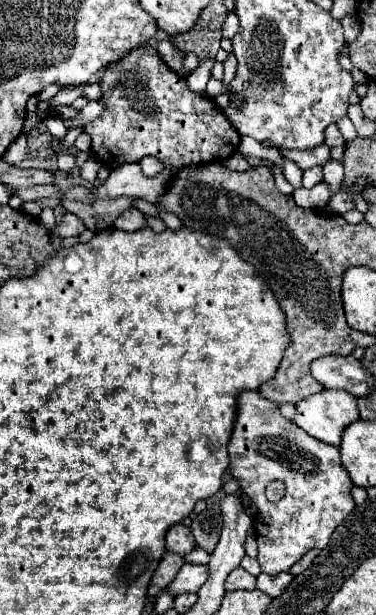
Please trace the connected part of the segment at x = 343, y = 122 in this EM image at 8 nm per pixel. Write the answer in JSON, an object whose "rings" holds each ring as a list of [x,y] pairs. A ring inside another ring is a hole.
{"rings":[[[342,117],[336,125],[338,125],[338,129],[340,129],[340,133],[342,133],[342,137],[344,137],[346,143],[352,143],[358,137],[358,133],[356,133],[354,125],[348,121],[348,117]]]}

